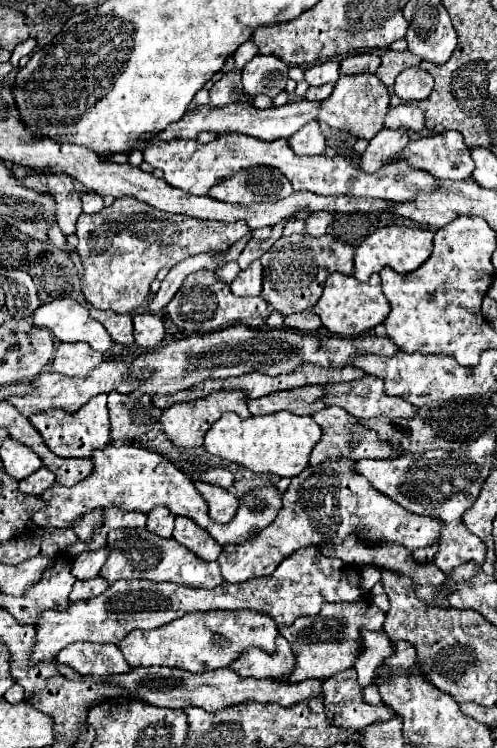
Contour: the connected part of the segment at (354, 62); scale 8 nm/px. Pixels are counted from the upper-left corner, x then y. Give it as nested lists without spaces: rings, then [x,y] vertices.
[[[364,52],[364,54],[346,56],[340,62],[340,72],[342,74],[358,74],[358,72],[374,74],[378,66],[380,66],[380,58],[374,52]]]

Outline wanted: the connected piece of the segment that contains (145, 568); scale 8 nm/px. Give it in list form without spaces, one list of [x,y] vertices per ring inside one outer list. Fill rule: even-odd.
[[[116,528],[108,532],[106,546],[110,548],[108,560],[100,570],[100,576],[114,584],[118,580],[154,580],[154,582],[174,582],[194,588],[214,588],[224,582],[220,574],[218,562],[206,562],[196,554],[190,554],[182,544],[174,542],[174,538],[158,538],[146,528]],[[190,556],[190,560],[188,560]],[[190,562],[190,564],[188,564]]]

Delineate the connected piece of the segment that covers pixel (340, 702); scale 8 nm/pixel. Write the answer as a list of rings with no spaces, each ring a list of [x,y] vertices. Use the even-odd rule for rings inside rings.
[[[354,668],[334,674],[326,680],[324,708],[334,726],[348,730],[364,730],[376,722],[394,718],[394,710],[390,706],[370,706],[364,702]]]

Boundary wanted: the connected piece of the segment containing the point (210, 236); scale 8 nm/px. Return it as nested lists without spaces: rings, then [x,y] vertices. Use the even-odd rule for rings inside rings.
[[[130,196],[118,198],[118,200],[114,200],[112,206],[104,208],[102,212],[98,212],[94,216],[82,214],[78,218],[76,236],[80,242],[78,242],[76,252],[78,252],[82,266],[84,266],[82,294],[84,294],[86,302],[94,308],[112,310],[116,314],[130,314],[130,312],[138,310],[144,304],[144,300],[148,298],[150,282],[156,278],[160,268],[172,268],[180,260],[194,256],[194,254],[200,254],[200,252],[228,250],[234,242],[238,242],[248,232],[250,232],[250,228],[244,220],[236,220],[230,224],[212,222],[212,220],[196,220],[196,218],[188,218],[182,214],[168,214],[168,212],[154,210],[146,202],[140,202],[136,198],[130,198]]]

